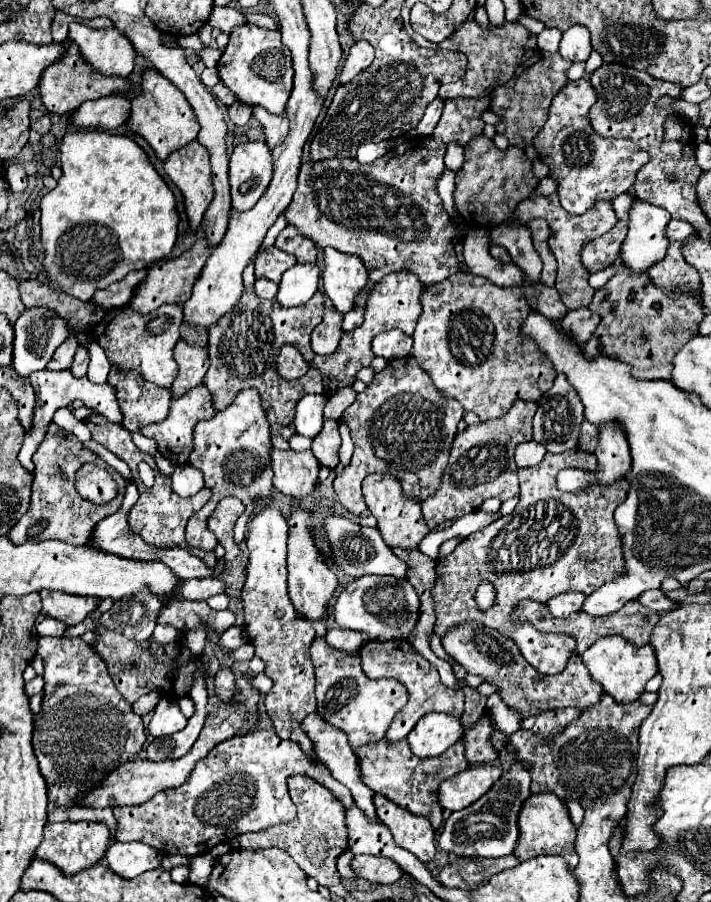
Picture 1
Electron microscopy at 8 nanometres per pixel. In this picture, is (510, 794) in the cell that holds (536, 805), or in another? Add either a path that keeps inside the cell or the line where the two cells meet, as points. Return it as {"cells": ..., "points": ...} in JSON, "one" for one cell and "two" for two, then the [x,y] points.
{"cells":"two","points":[[514,854],[514,850],[516,849],[516,844],[520,835],[518,826],[520,810],[523,808],[523,803],[526,803],[526,800],[532,794]]}

